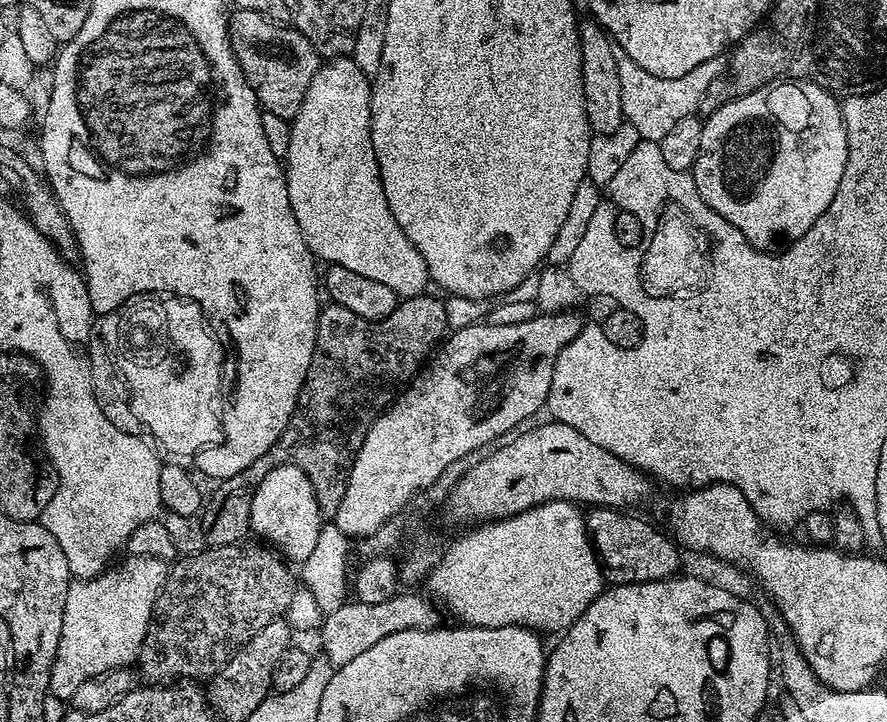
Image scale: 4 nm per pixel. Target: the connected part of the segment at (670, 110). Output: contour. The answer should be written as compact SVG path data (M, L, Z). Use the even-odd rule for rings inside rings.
M613 44L614 62L617 63L618 78L621 80L621 99L624 119L636 128L643 140L659 143L670 132L675 123L699 111L701 100L710 83L728 68L727 53L716 55L707 62L694 67L680 78L658 78L643 70L622 46Z

